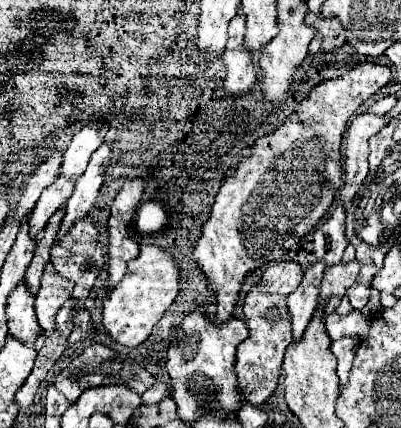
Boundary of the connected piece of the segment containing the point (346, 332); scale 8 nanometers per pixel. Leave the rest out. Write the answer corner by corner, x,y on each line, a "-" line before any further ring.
356,309
344,317
340,317
338,313
330,313
324,319
324,323
326,323
326,333
332,341
340,339
340,337
366,339
370,333
370,319
360,315
360,311
356,311

